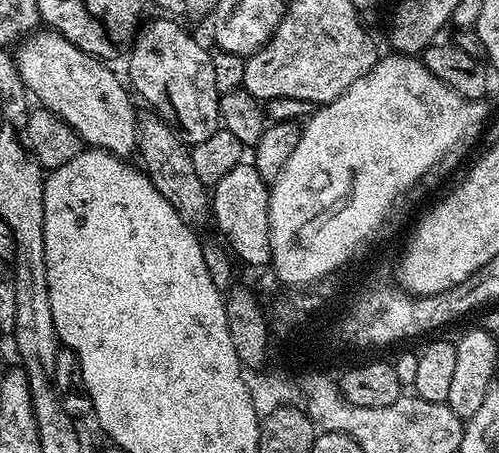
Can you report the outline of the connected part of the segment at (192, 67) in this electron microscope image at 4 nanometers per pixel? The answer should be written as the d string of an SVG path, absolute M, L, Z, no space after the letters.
M161 17L165 19L153 19L144 24L143 30L134 38L131 46L128 48L129 54L129 79L133 82L132 90L138 96L142 95L150 103L152 110L160 115L166 123L172 125L180 131L182 136L190 144L205 141L219 129L221 114L219 105L221 104L222 92L218 91L215 85L215 69L213 68L212 54L196 39L193 35L188 35L179 24L176 18Z

